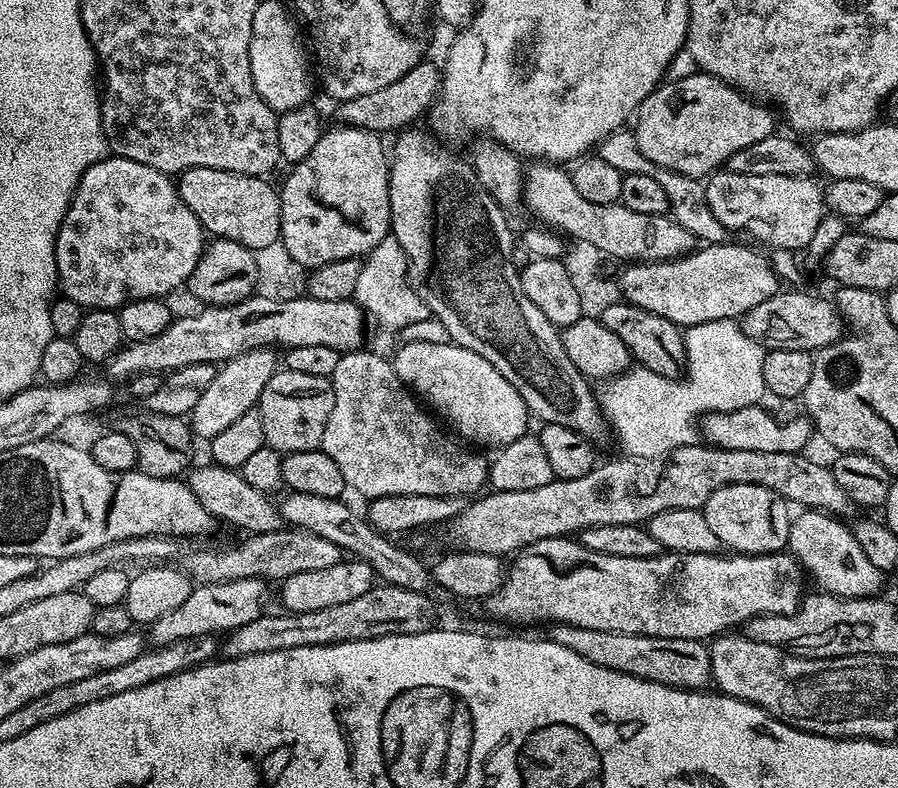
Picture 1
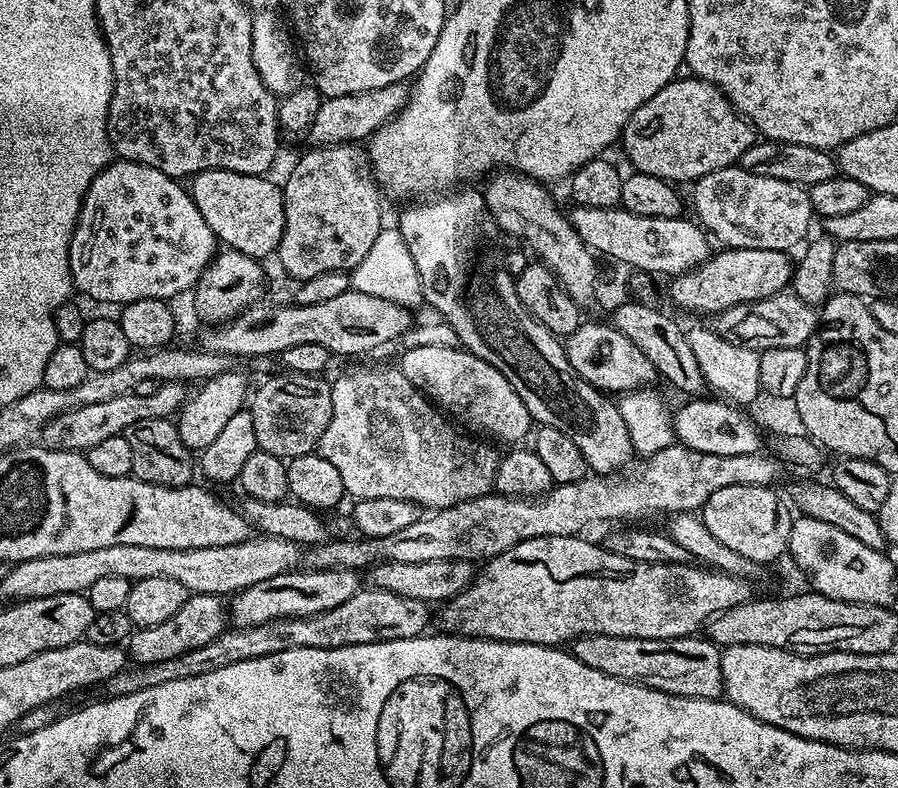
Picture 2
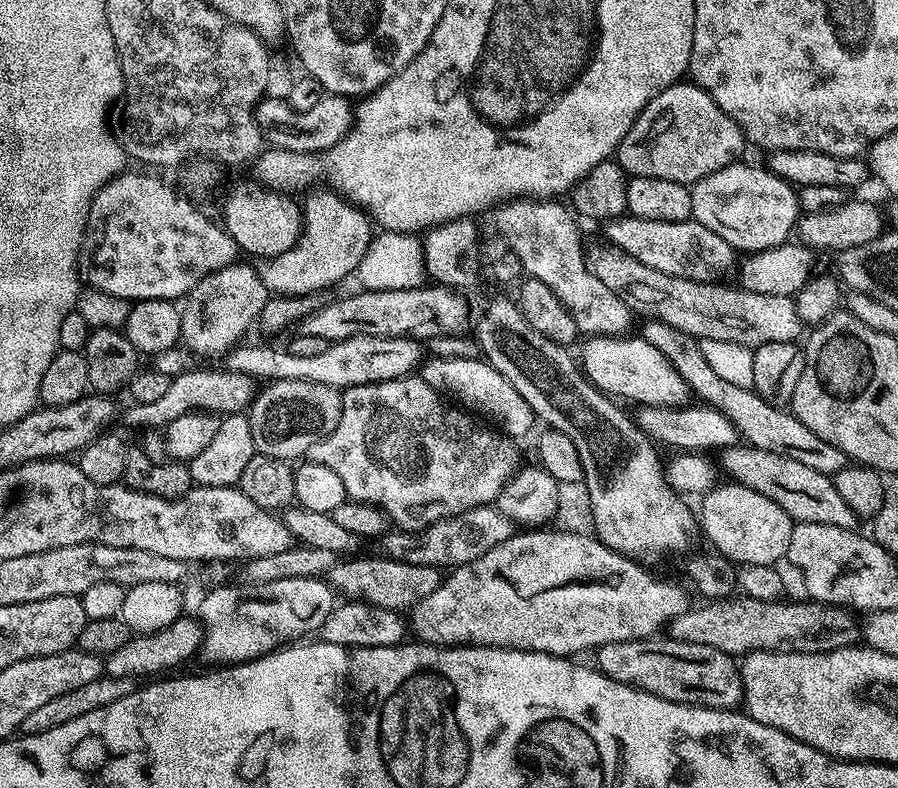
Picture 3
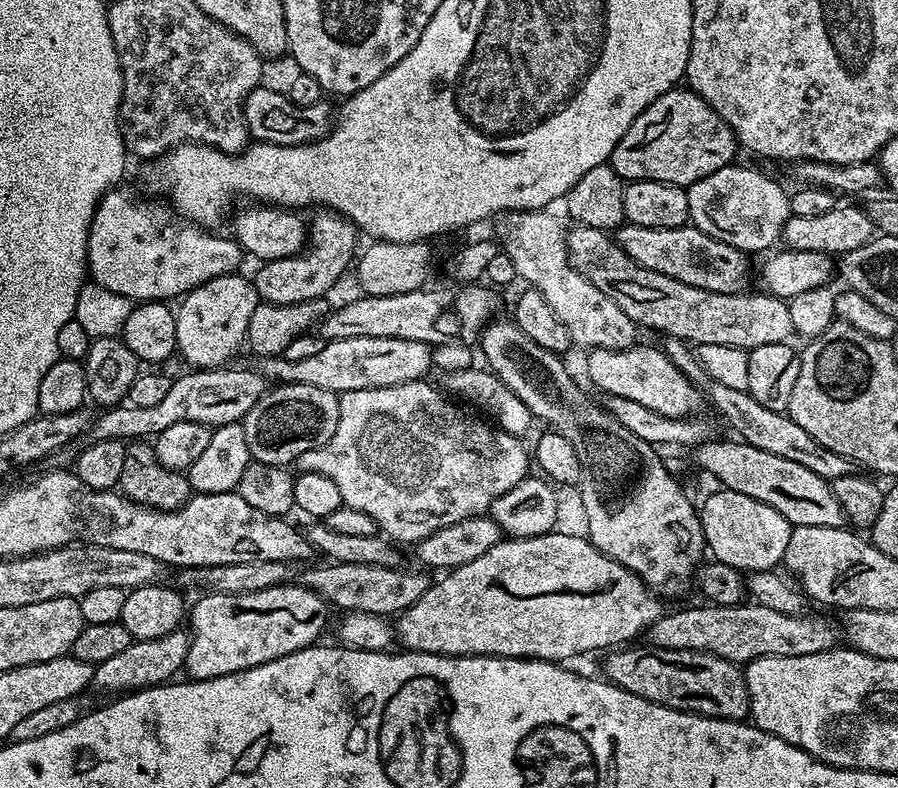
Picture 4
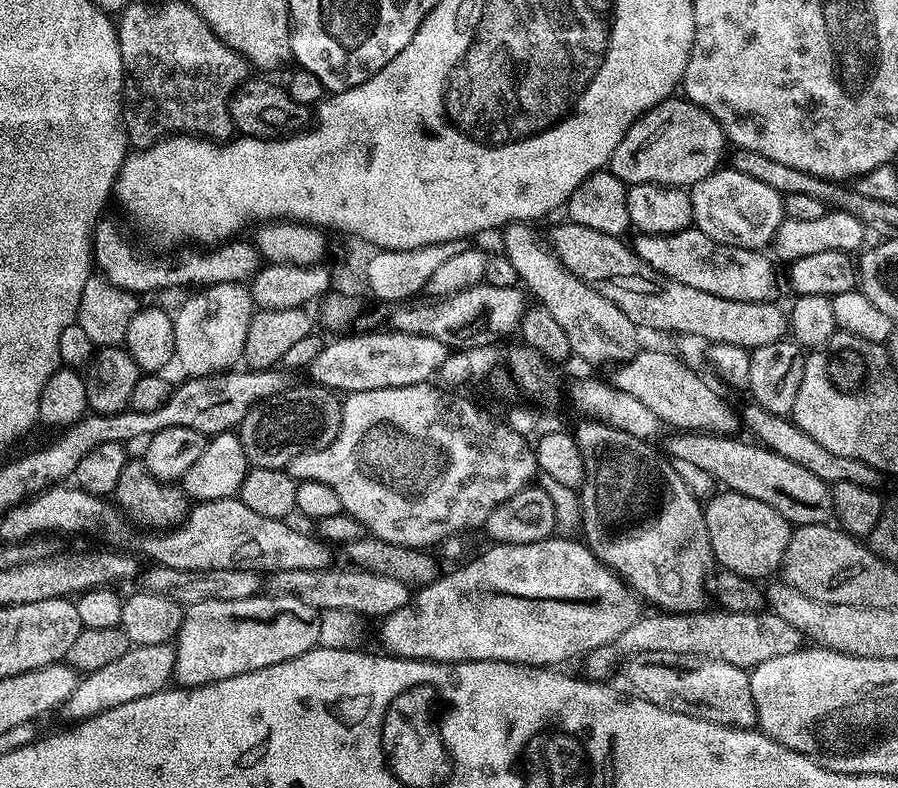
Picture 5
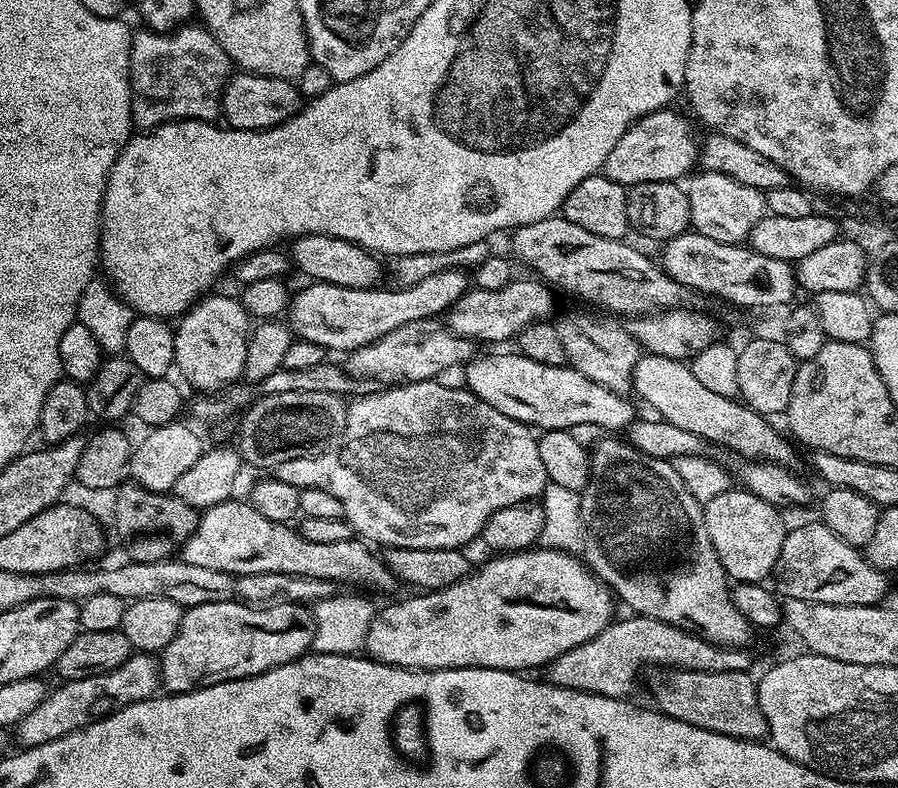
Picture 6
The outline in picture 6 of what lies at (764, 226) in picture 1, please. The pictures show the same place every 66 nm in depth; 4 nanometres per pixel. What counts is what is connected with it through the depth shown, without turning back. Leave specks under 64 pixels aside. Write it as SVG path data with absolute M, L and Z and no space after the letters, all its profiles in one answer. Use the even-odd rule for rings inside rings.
M700 170L688 182L686 191L690 198L691 227L706 234L706 238L714 238L714 242L744 244L754 226L758 226L758 222L766 214L764 193L754 186L742 186L742 182L726 178L726 174Z

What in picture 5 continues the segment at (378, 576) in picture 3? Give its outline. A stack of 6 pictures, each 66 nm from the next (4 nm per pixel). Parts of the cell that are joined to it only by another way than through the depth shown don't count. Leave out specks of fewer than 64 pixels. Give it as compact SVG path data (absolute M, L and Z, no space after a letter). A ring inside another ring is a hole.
M347 567L273 572L263 581L262 588L270 596L285 596L296 598L298 602L306 602L306 606L315 608L319 613L346 610L356 613L361 618L369 618L368 616L383 618L394 614L394 610L402 610L402 606L410 603L410 589L402 582L394 578L382 578L382 574L365 572L363 568Z

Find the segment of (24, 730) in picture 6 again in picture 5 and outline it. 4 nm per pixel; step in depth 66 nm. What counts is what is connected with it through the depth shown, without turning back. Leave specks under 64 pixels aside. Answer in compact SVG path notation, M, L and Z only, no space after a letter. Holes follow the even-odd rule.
M171 643L158 646L137 644L122 654L122 658L102 666L102 670L94 670L77 679L74 694L66 698L62 713L68 722L89 720L106 710L114 710L114 706L126 706L126 702L134 702L134 698L146 698L150 694L163 692L173 683L175 661L176 649Z

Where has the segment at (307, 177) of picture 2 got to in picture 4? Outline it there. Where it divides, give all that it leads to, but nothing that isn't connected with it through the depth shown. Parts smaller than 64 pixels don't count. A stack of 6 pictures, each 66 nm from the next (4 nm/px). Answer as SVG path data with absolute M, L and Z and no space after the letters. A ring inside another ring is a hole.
M324 210L321 216L310 224L310 240L316 245L290 258L281 260L269 260L259 265L254 283L256 293L261 301L269 304L293 304L294 302L306 302L319 296L327 297L328 291L340 280L344 271L353 267L358 256L356 248L356 236L358 229L350 220L345 220L338 212Z

